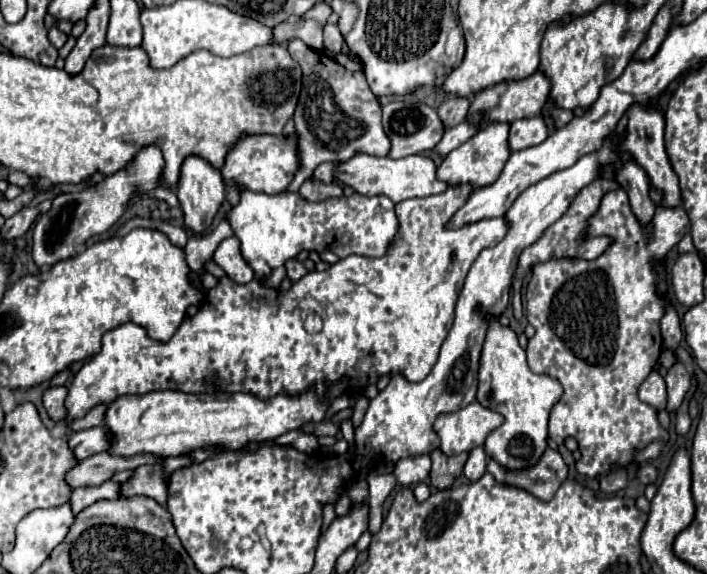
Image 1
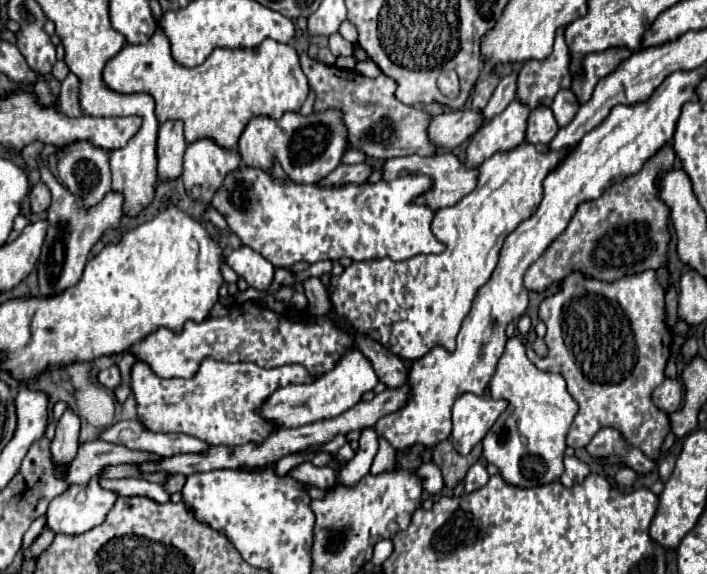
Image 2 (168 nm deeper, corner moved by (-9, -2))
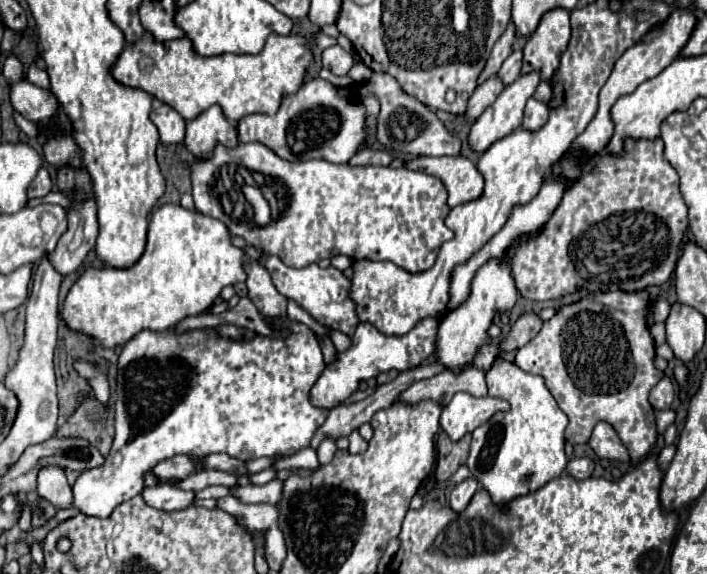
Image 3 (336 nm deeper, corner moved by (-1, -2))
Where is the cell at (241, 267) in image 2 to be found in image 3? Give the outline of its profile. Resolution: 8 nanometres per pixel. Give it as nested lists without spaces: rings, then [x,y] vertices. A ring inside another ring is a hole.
[[[247,261],[245,269],[247,269],[247,281],[245,281],[245,283],[247,283],[247,287],[249,287],[249,291],[251,291],[251,301],[253,301],[253,305],[257,307],[259,315],[261,315],[265,321],[267,321],[267,319],[273,319],[273,321],[267,323],[267,325],[269,325],[275,333],[277,333],[279,329],[287,329],[289,333],[287,333],[287,335],[277,335],[277,337],[253,335],[251,339],[247,339],[247,337],[231,339],[231,337],[221,337],[221,335],[217,335],[215,327],[207,327],[207,329],[187,329],[187,331],[183,331],[183,333],[175,333],[175,327],[171,327],[171,329],[167,329],[167,331],[163,331],[163,333],[143,329],[143,331],[139,331],[137,335],[133,335],[133,337],[123,345],[123,351],[121,351],[119,361],[117,361],[119,373],[117,373],[117,403],[115,403],[115,439],[113,439],[111,453],[107,455],[107,459],[105,459],[105,463],[103,463],[101,467],[95,467],[95,469],[91,469],[91,471],[85,471],[85,473],[75,481],[75,485],[73,485],[75,507],[81,509],[81,513],[93,515],[93,517],[109,517],[111,511],[113,511],[119,503],[123,503],[123,501],[127,501],[127,499],[131,499],[131,497],[135,497],[135,495],[139,495],[139,493],[143,491],[143,487],[145,487],[145,475],[151,473],[153,467],[155,467],[157,463],[167,461],[167,459],[171,459],[171,457],[175,457],[175,455],[197,455],[197,457],[203,457],[203,455],[211,455],[211,453],[225,451],[225,453],[229,453],[231,457],[243,457],[243,461],[251,461],[251,459],[275,457],[275,455],[285,455],[285,457],[289,457],[289,455],[295,455],[297,451],[309,447],[309,441],[311,441],[313,433],[325,423],[325,419],[327,419],[327,415],[329,415],[329,409],[315,407],[315,405],[311,403],[311,399],[309,399],[311,387],[315,385],[315,381],[321,377],[321,373],[323,373],[323,369],[325,369],[325,361],[323,361],[323,353],[321,353],[319,341],[317,341],[315,333],[313,333],[307,325],[289,319],[289,315],[287,315],[287,297],[283,297],[283,295],[275,289],[275,285],[273,285],[273,281],[271,281],[267,269],[263,269],[257,261]]]

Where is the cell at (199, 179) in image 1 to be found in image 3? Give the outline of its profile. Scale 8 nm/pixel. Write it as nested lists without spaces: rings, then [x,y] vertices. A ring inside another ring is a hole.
[[[213,105],[199,117],[191,119],[185,135],[185,145],[195,157],[207,157],[215,143],[223,143],[227,147],[239,145],[237,127],[223,115],[219,105]]]

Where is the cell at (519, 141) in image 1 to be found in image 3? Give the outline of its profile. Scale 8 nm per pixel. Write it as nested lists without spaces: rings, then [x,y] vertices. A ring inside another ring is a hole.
[[[529,99],[523,111],[523,129],[539,129],[539,125],[547,123],[547,105],[537,101],[537,99]]]

